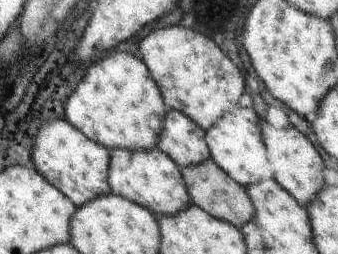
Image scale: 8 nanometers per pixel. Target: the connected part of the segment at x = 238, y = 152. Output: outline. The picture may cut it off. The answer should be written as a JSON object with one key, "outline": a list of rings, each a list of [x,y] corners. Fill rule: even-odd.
{"outline":[[[237,106],[205,132],[205,141],[211,153],[212,160],[233,180],[242,185],[257,185],[261,177],[261,167],[269,159],[266,154],[263,137],[261,137],[261,122],[253,108]]]}

